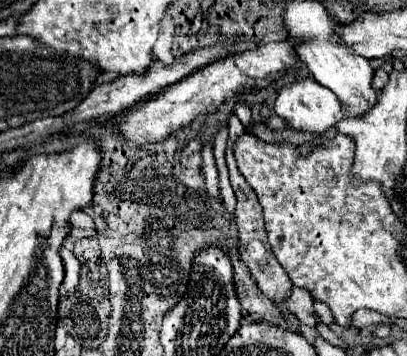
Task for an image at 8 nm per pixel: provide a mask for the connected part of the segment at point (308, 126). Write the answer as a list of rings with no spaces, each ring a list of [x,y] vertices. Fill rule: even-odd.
[[[296,77],[296,81],[292,85],[282,87],[278,97],[276,97],[274,111],[282,119],[286,119],[286,123],[292,129],[310,131],[310,133],[322,133],[322,131],[326,131],[328,127],[336,125],[342,119],[342,109],[340,109],[338,97],[334,97],[334,93],[330,89],[322,87],[312,77]]]

